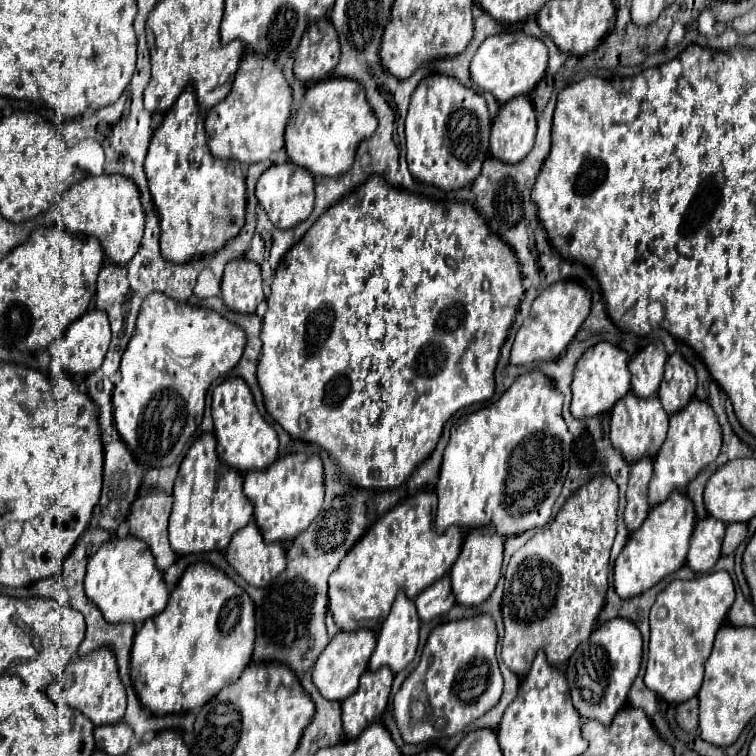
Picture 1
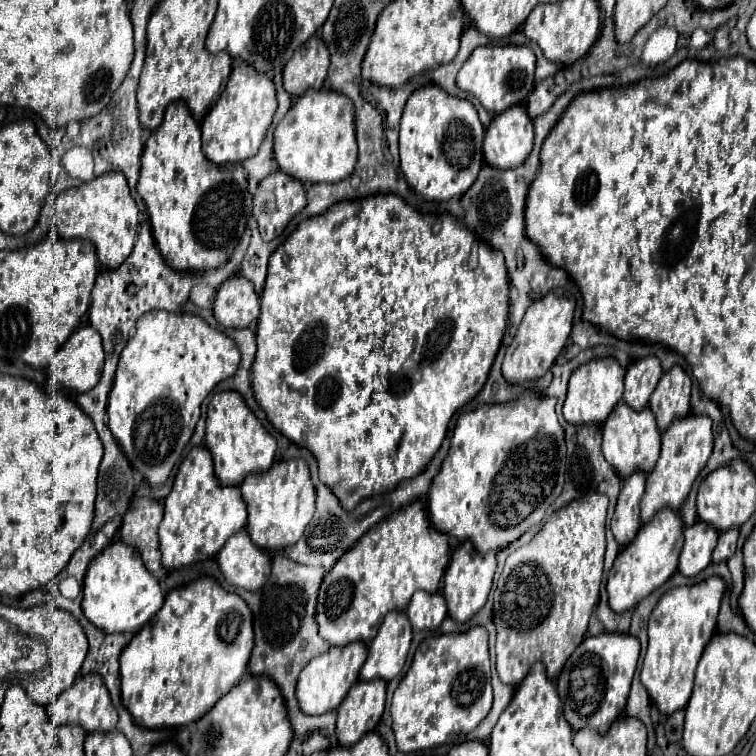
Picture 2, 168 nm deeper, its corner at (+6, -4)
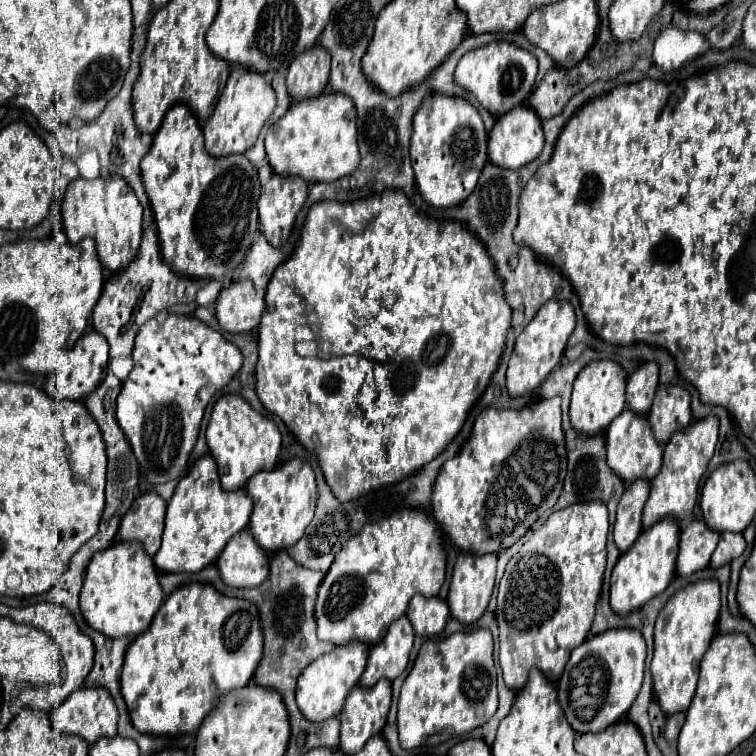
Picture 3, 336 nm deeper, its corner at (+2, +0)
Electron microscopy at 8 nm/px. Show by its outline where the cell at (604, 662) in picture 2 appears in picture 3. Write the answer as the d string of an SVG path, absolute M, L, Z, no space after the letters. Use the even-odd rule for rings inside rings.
M608 629L586 639L570 655L570 661L558 681L558 701L568 723L578 733L598 733L620 721L634 703L644 677L646 643L636 629Z

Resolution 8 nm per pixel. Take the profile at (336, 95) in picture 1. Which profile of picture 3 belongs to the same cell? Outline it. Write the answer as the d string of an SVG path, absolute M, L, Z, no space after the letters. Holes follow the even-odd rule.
M328 93L292 103L288 113L268 129L266 155L274 173L300 175L308 183L336 181L350 175L360 163L352 99L342 93Z

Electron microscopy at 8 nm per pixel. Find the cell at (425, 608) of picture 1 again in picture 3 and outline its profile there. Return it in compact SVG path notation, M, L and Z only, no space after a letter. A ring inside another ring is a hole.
M414 595L406 615L416 635L438 635L442 633L450 617L450 609L448 609L448 603L442 601L440 597Z

